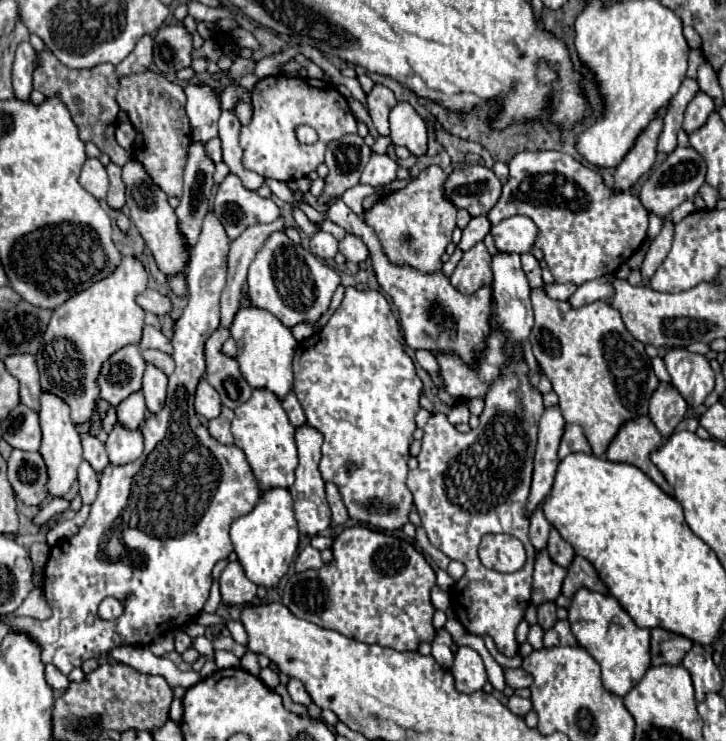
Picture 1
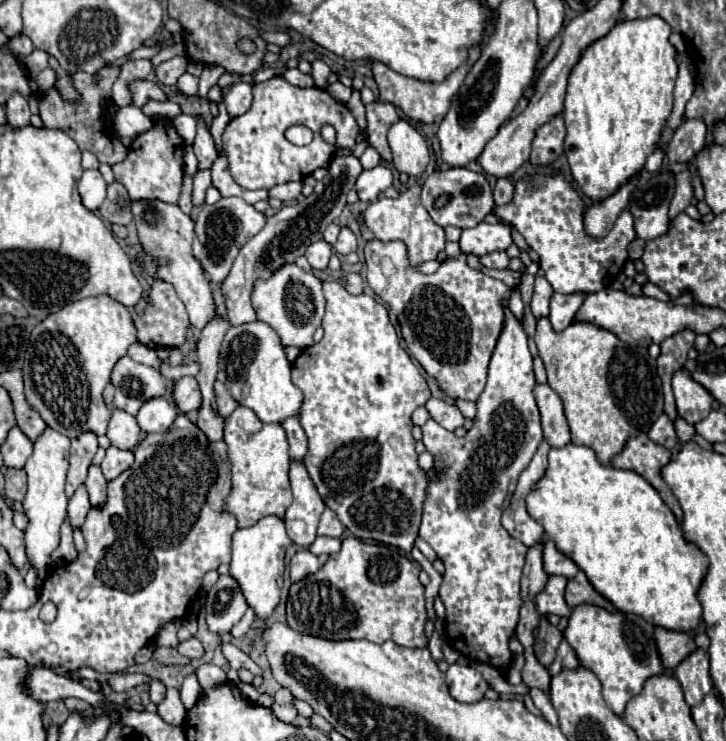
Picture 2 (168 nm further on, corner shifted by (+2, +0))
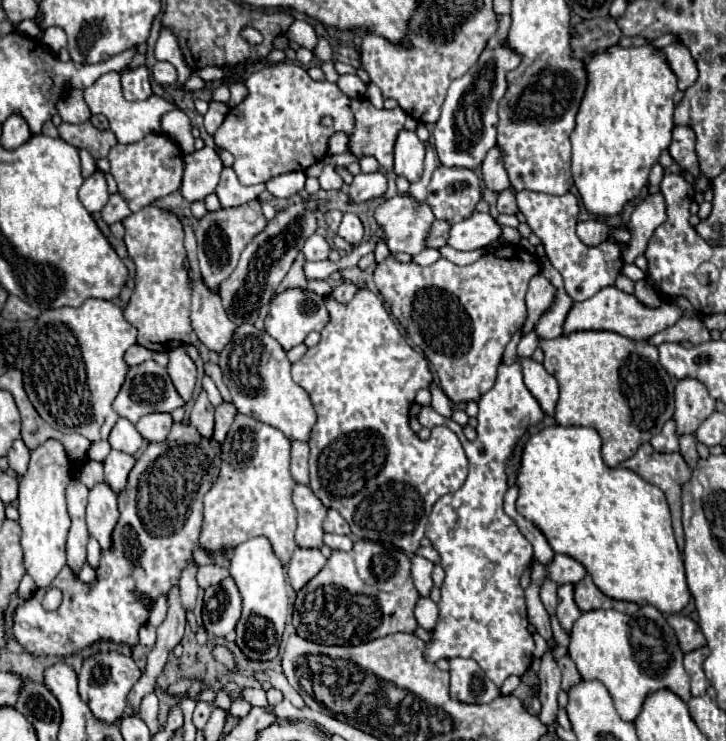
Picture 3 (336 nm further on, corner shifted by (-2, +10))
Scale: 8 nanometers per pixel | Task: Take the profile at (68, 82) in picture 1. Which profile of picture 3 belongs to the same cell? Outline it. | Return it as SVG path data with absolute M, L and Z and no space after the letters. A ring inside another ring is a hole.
M90 120L82 122L82 124L66 124L66 122L62 122L58 126L58 132L60 132L60 138L70 142L72 146L88 148L90 154L96 160L106 158L110 148L118 142L112 130L98 130ZM92 150L96 150L96 152L92 152Z

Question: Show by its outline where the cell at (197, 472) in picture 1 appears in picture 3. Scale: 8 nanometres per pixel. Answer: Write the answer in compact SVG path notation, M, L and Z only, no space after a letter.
M174 422L164 442L148 444L130 470L126 488L118 492L120 518L112 532L112 548L102 550L100 566L96 568L96 580L90 584L80 582L74 570L64 566L50 584L60 588L64 594L60 608L56 612L46 612L40 602L48 588L38 588L10 614L14 640L34 656L74 656L96 642L114 642L134 648L138 644L138 630L148 622L150 616L150 608L142 604L140 596L150 598L152 604L158 600L158 596L166 596L166 592L170 592L170 588L180 582L182 570L188 564L194 564L194 550L204 550L198 540L202 532L202 498L212 488L214 480L218 480L218 468L222 460L220 456L210 456L218 452L220 448L212 448L208 442L204 446L200 432L192 424L184 422Z

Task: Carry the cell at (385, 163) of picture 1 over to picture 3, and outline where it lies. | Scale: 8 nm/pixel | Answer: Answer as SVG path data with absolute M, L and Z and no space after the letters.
M370 172L370 174L356 174L354 182L350 184L350 200L352 202L368 202L372 198L380 198L386 192L386 176L384 172Z

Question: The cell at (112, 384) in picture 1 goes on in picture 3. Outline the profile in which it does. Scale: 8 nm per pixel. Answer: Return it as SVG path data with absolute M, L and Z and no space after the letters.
M146 360L142 364L138 364L138 366L128 368L126 380L124 380L124 384L122 384L122 388L120 388L120 392L118 392L116 400L114 400L114 410L120 416L124 416L130 422L134 422L134 424L144 414L150 414L150 412L172 412L172 410L176 410L180 406L184 406L184 400L178 396L178 392L176 392L174 384L172 384L172 380L170 380L166 368L156 364L154 360Z

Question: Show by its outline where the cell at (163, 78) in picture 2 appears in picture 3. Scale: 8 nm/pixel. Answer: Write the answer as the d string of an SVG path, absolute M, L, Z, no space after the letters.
M156 62L156 66L152 68L152 74L156 82L160 82L162 86L176 82L176 68L170 62Z

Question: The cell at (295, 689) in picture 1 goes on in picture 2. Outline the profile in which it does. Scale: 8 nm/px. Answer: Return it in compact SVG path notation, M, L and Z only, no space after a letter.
M280 688L280 690L274 694L274 704L272 704L270 708L272 708L274 716L276 716L280 722L292 722L292 720L298 716L296 708L292 706L292 694L290 694L288 690L284 690L284 688Z

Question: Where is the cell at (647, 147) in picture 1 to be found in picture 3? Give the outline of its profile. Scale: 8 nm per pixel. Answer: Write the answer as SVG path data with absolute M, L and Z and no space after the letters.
M590 218L590 220L584 220L578 224L576 234L584 244L594 246L594 244L604 242L610 236L610 226L600 218Z

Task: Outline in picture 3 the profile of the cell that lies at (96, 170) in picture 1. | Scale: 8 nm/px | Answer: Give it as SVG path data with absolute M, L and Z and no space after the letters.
M96 170L90 178L84 180L80 188L80 202L88 212L100 212L108 200L108 184L102 170Z

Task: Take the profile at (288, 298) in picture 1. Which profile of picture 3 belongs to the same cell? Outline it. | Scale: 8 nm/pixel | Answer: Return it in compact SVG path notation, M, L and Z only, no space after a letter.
M286 288L284 292L272 296L264 328L272 338L276 338L282 344L284 350L290 350L296 344L302 344L312 330L322 330L326 322L328 322L328 310L324 304L324 296L318 296L316 292L304 288Z

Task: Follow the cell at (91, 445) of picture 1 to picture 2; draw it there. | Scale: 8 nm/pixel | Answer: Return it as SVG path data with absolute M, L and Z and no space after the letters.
M90 466L88 478L86 478L84 486L86 486L86 490L88 490L92 508L100 508L100 506L106 504L106 480L102 478L100 466Z

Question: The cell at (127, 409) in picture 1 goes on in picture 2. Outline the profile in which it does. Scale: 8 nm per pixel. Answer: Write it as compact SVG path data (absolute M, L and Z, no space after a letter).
M114 410L106 436L110 438L112 446L120 450L134 450L140 442L140 430L136 418L132 414L126 414L124 410Z

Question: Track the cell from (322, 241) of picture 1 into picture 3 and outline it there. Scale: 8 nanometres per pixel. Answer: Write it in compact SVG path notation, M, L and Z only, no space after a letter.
M312 234L312 236L306 240L302 252L304 252L306 260L310 260L310 262L326 260L328 254L330 254L330 244L326 242L324 236L320 236L320 234Z

